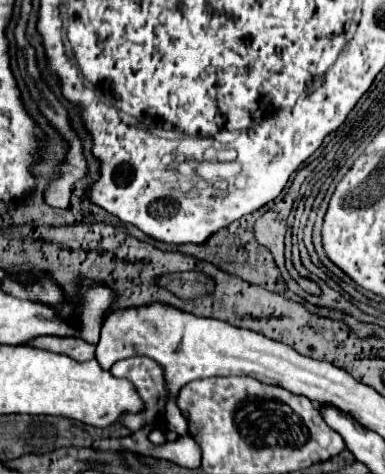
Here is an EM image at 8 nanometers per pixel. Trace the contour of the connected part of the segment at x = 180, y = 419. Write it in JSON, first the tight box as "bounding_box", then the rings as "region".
{"bounding_box":[166,400,188,436],"region":[[[170,400],[166,406],[166,426],[178,436],[188,436],[188,420],[182,416],[174,400]]]}

